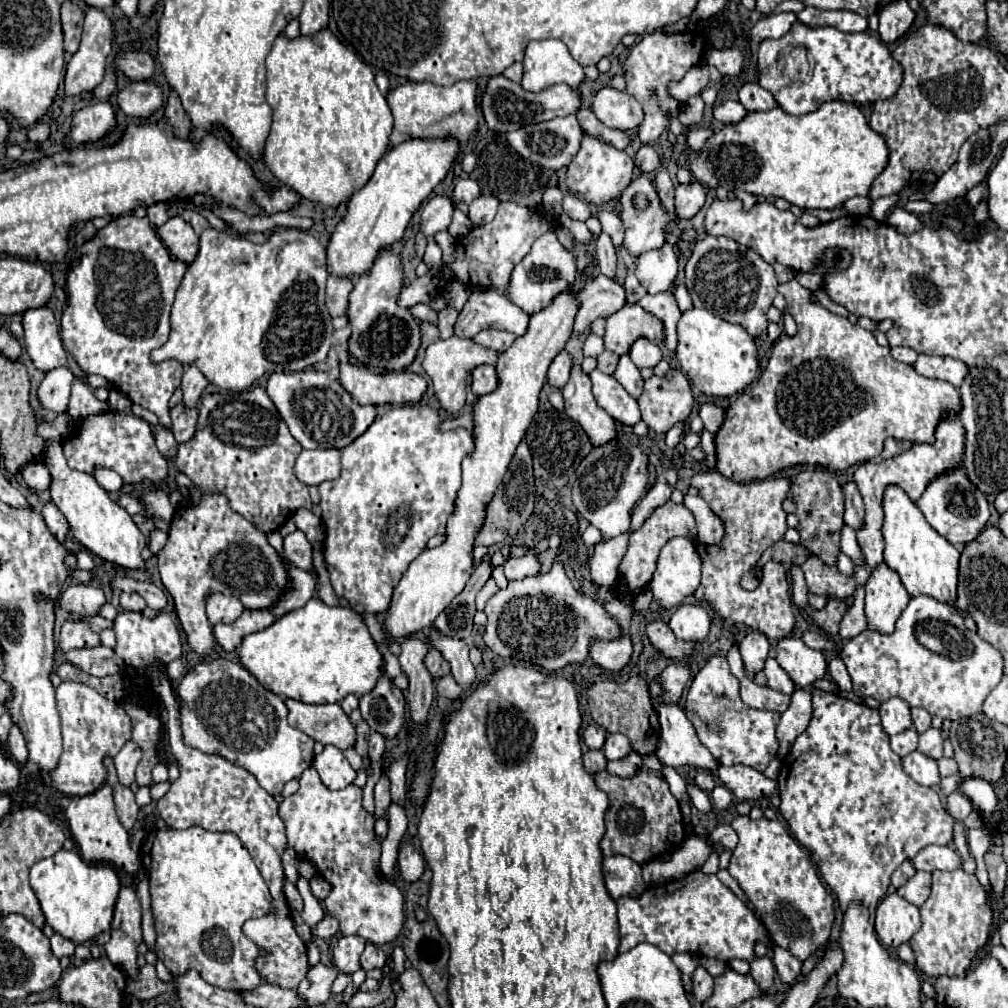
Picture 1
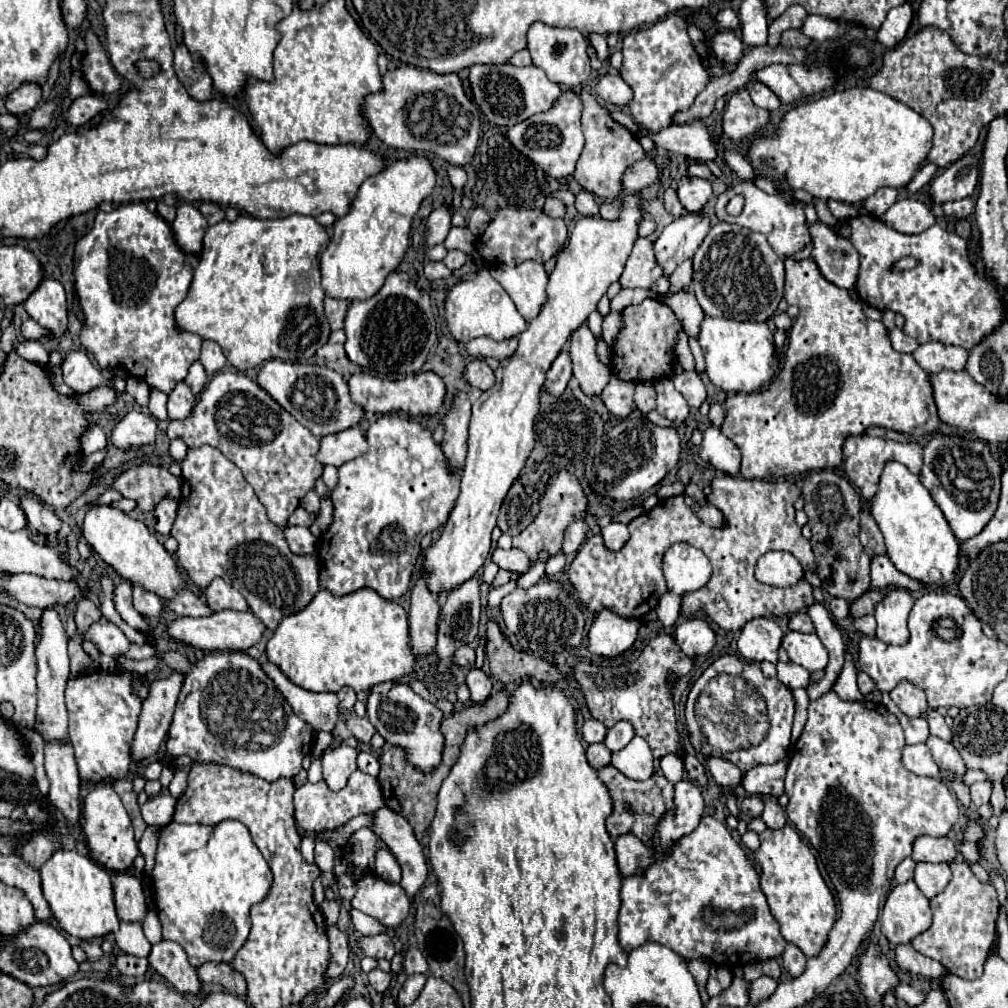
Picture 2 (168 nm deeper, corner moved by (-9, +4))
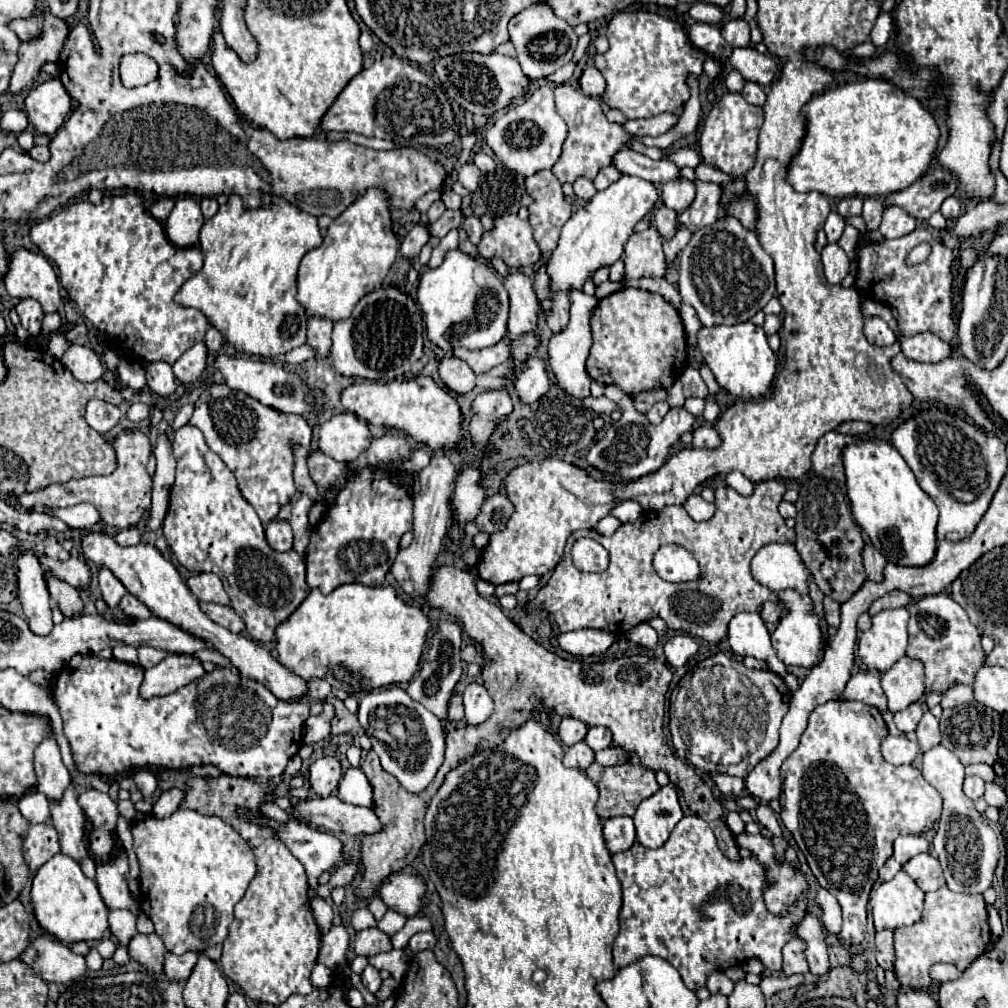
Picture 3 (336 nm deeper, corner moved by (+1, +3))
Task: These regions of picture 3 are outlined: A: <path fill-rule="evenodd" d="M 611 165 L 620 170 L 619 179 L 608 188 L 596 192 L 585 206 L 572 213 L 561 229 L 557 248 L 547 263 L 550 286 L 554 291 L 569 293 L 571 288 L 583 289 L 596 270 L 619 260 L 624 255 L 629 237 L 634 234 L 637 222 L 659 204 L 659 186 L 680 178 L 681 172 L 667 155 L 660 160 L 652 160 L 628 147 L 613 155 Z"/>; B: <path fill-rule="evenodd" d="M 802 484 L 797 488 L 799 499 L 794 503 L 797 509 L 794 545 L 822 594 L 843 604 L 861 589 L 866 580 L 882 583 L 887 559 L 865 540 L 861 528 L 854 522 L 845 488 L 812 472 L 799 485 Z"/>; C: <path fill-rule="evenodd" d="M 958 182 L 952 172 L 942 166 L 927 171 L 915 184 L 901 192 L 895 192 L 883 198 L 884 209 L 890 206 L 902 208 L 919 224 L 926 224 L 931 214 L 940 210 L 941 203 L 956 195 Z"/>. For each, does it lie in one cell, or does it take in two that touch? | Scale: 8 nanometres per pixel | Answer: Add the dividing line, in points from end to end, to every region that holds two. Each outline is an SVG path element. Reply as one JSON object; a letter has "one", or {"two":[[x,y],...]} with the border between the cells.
{"A":{"two":[[620,173],[626,172],[638,175],[658,186]]},"B":{"two":[[867,542],[863,546],[861,557],[868,579]]},"C":"one"}

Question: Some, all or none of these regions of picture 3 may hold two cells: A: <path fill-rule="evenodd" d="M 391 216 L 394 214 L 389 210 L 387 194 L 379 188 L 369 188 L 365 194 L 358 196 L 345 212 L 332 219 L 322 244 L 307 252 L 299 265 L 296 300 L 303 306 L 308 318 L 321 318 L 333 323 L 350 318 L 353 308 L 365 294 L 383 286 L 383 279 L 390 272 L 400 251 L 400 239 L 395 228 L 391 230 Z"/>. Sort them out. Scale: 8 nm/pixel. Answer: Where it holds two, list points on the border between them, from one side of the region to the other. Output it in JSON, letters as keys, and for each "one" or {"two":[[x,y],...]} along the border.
{"A":"one"}

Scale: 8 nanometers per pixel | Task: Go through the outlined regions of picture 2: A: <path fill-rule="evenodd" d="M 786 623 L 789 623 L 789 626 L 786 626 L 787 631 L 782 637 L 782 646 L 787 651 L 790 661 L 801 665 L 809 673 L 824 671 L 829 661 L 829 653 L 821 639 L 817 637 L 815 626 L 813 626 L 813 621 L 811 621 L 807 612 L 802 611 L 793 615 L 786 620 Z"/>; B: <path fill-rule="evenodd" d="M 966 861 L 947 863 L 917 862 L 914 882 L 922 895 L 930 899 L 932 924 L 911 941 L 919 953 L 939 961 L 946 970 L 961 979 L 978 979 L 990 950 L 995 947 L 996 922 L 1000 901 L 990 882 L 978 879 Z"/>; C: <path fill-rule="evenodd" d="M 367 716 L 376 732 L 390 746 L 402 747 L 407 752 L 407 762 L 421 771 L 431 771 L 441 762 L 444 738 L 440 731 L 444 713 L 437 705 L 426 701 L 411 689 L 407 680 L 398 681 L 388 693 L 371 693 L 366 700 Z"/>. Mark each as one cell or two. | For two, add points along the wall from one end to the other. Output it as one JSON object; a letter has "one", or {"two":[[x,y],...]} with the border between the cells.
{"A":{"two":[[787,630],[792,629],[798,632],[815,634]]},"B":{"two":[[949,864],[950,878],[946,885],[930,900]]},"C":"one"}

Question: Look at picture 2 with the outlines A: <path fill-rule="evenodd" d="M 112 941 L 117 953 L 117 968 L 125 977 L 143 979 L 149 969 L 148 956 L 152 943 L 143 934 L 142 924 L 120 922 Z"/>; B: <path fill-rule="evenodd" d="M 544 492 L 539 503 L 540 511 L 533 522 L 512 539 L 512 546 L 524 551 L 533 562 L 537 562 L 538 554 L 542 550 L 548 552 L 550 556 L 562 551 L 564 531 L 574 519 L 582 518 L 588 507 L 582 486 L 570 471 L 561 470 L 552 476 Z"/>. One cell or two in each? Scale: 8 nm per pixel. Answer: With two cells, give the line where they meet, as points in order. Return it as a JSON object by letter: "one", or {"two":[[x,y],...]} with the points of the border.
{"A":{"two":[[119,953],[124,952],[147,958]]},"B":"one"}

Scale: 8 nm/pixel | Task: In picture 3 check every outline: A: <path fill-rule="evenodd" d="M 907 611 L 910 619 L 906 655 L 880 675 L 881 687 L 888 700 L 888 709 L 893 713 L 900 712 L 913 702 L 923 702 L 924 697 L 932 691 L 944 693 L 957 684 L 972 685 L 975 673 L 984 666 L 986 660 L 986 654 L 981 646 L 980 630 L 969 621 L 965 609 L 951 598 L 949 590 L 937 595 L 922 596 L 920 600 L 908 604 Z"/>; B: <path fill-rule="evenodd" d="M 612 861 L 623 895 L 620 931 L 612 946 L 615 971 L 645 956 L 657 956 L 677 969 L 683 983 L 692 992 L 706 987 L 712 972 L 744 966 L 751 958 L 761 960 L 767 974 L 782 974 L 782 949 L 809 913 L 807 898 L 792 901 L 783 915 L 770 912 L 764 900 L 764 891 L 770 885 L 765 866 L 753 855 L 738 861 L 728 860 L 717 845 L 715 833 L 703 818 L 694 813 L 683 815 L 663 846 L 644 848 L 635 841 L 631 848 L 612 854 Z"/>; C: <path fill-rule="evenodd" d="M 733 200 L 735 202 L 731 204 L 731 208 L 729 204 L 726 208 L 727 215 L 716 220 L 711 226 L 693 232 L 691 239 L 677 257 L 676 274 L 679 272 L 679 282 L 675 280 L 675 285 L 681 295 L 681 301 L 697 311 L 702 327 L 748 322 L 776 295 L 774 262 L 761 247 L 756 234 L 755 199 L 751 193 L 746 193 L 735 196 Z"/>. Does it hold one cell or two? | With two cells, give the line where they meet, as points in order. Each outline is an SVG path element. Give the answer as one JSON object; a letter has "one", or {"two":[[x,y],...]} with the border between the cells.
{"A":{"two":[[906,655],[915,657],[922,662],[925,695]]},"B":"one","C":{"two":[[727,214],[733,215],[745,227],[755,231]]}}

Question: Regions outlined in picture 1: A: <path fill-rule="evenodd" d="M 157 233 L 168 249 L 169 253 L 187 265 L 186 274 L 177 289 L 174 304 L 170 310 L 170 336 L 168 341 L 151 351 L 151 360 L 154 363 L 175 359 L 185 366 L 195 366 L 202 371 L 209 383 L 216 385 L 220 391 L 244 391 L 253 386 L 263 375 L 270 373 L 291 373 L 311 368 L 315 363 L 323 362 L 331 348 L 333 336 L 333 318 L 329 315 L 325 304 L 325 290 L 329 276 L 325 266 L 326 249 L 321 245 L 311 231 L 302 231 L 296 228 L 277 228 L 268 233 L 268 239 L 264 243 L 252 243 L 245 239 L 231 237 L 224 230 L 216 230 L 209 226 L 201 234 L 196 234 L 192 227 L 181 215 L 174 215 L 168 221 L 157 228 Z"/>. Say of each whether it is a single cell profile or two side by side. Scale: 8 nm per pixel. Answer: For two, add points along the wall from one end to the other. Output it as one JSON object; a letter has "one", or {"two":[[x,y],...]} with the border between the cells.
{"A":{"two":[[199,234],[197,253],[187,265]]}}

